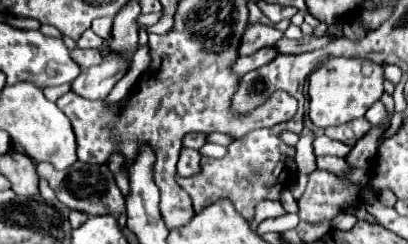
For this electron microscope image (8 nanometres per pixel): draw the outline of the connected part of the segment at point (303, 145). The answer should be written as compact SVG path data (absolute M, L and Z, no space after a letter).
M302 135L300 141L296 143L296 163L298 163L298 171L304 175L310 175L316 169L312 143L306 141L306 135Z

